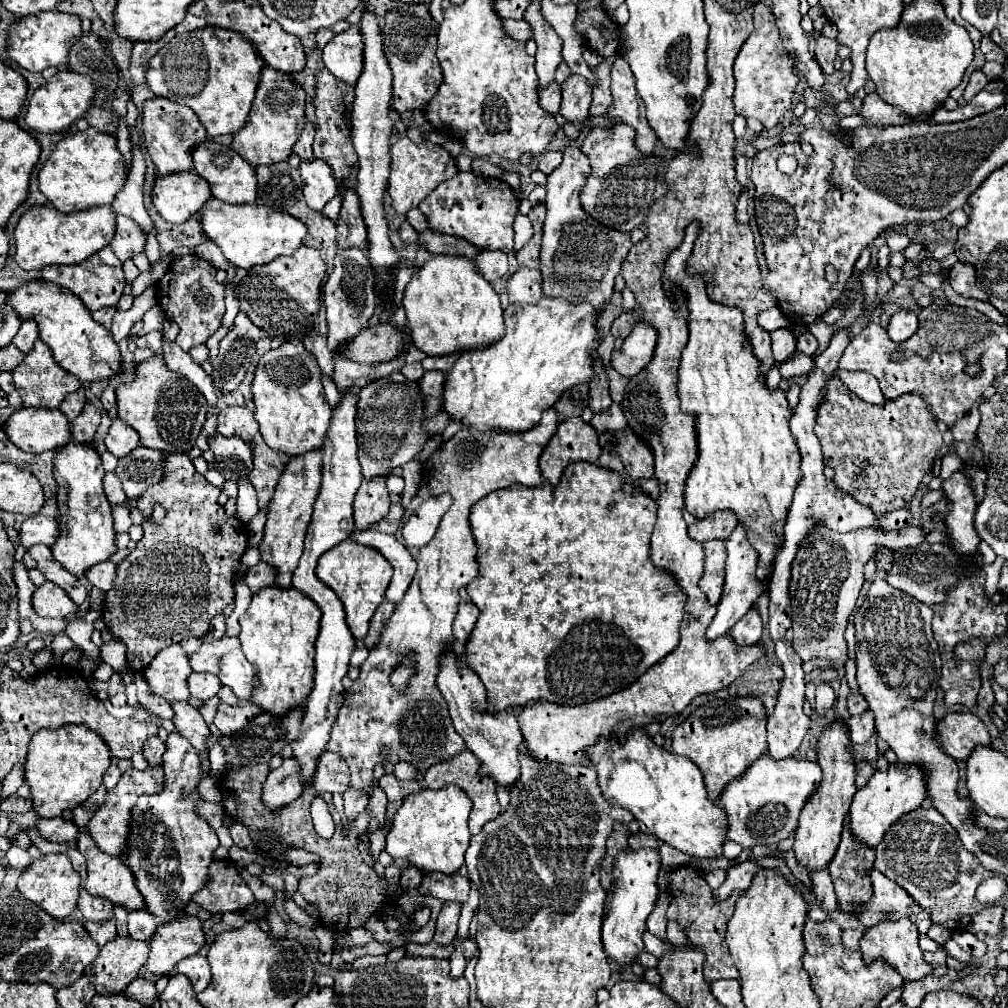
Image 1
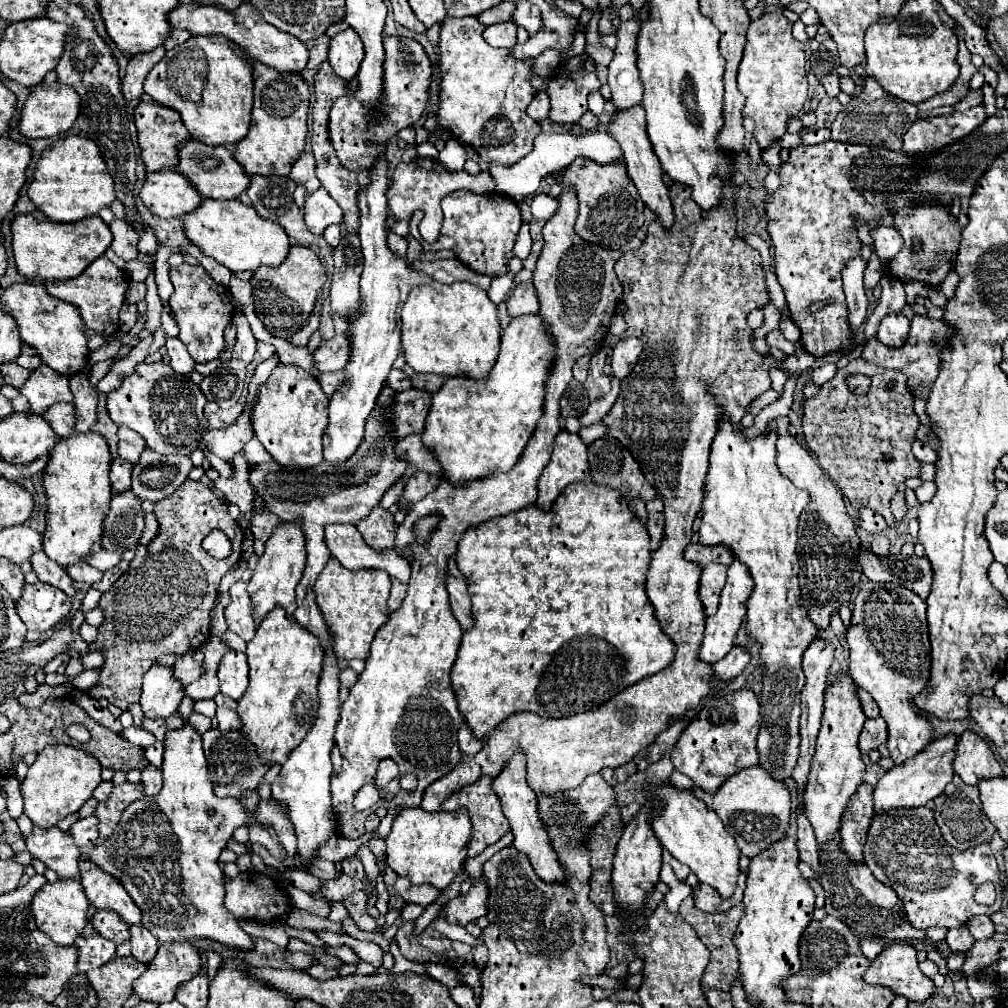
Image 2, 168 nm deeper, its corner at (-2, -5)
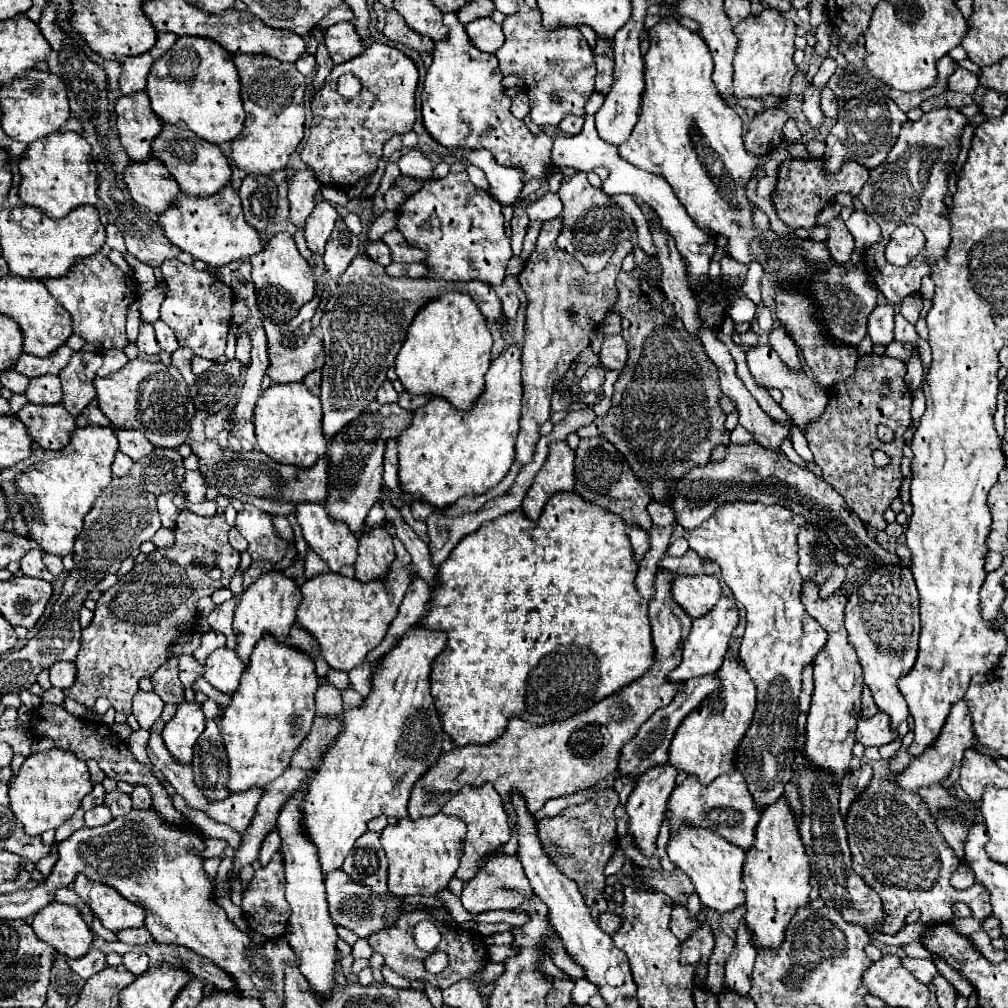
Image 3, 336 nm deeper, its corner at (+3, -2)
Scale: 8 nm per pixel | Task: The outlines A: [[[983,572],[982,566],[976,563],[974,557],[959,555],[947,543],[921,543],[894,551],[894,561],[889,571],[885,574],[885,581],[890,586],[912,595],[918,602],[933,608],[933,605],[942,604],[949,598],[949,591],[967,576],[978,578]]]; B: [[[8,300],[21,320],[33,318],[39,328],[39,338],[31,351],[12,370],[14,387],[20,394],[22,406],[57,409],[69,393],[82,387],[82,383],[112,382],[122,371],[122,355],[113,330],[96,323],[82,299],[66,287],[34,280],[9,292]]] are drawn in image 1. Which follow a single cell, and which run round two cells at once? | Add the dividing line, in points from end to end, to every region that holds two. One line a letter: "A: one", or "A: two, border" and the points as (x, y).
A: one
B: two, border (39, 337), (51, 350), (53, 358), (71, 372), (81, 383)

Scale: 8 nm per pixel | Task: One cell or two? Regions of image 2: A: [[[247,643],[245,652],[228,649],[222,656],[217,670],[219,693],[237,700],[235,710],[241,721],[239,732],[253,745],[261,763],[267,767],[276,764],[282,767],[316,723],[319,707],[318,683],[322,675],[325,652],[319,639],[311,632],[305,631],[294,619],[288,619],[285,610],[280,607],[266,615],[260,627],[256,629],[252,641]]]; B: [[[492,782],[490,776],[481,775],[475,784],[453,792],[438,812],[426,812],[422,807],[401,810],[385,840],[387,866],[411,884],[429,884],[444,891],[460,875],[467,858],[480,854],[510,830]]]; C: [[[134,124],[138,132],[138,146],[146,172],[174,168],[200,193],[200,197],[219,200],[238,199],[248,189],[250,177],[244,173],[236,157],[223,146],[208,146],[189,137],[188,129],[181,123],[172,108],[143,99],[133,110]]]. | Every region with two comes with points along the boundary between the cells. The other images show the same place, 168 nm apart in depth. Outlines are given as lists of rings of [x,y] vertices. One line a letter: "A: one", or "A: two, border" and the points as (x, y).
A: two, border (245, 652), (248, 664), (248, 682), (247, 687), (237, 700)
B: two, border (441, 809), (454, 811), (462, 807), (467, 812), (471, 823), (467, 857)
C: two, border (189, 137), (177, 146), (176, 156), (178, 160), (175, 168)

